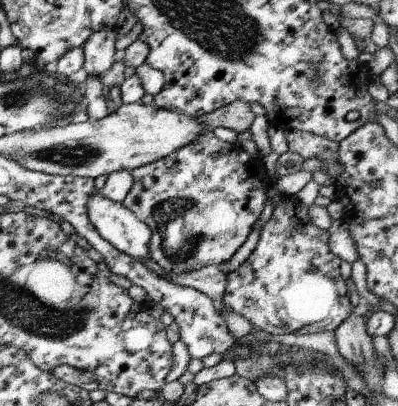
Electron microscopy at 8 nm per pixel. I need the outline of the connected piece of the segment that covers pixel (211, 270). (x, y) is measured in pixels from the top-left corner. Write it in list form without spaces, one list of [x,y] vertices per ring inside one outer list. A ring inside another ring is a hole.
[[[221,264],[205,266],[191,272],[166,273],[162,278],[179,286],[194,288],[206,294],[214,304],[218,304],[222,300],[227,284],[227,272],[219,270],[219,266]]]

